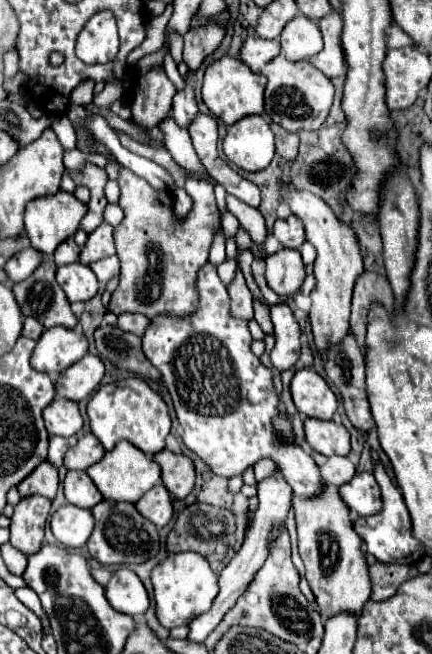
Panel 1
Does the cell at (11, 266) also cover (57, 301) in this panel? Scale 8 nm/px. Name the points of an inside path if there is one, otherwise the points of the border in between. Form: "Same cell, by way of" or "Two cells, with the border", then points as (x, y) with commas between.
Two cells, with the border (11, 284), (21, 282), (21, 280), (29, 278), (29, 276), (31, 276), (31, 274), (33, 274), (33, 272), (44, 262), (44, 255)

